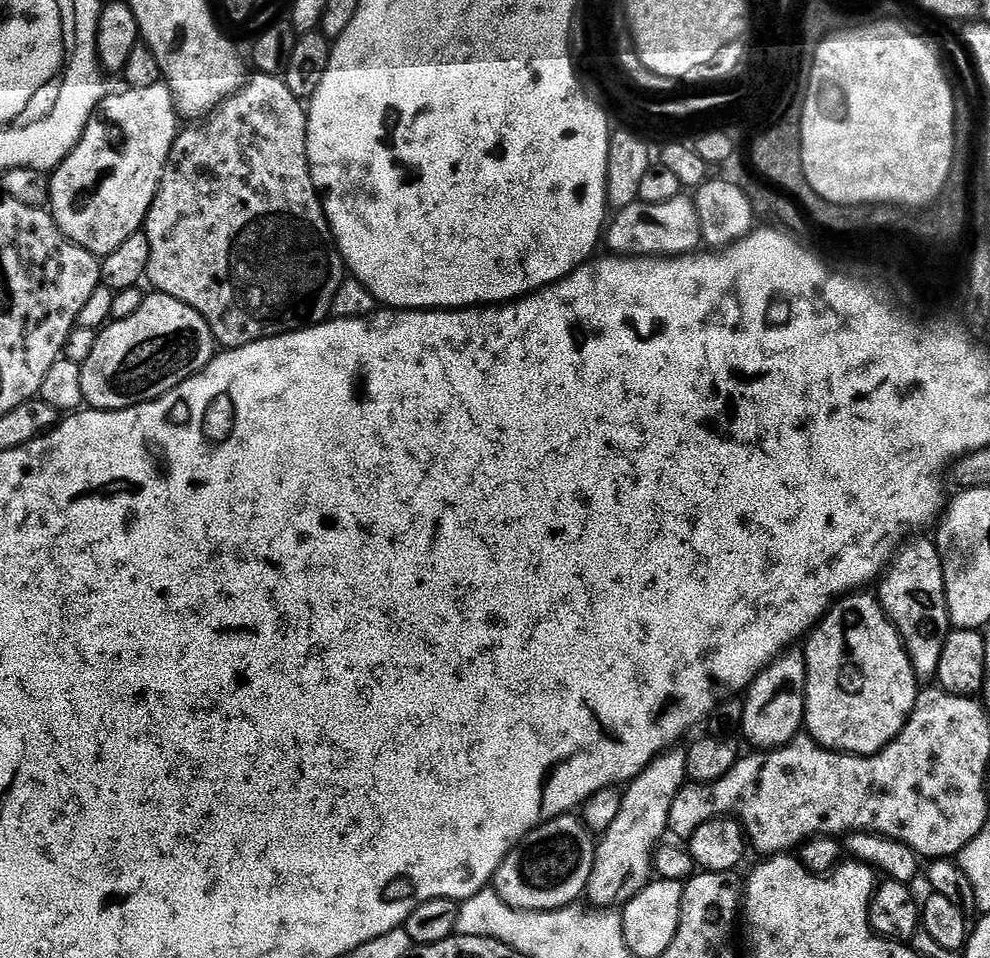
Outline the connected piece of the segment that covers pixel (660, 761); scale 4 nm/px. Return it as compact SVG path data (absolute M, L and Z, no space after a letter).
M673 746L652 760L650 766L643 768L623 789L622 810L618 810L618 818L614 818L610 830L599 837L596 845L594 870L590 870L586 893L589 905L600 910L611 909L616 903L631 900L650 883L654 876L653 855L665 839L664 831L667 833L670 828L670 806L688 779L687 751Z

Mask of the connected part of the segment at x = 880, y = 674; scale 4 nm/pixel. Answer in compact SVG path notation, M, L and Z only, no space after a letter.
M857 590L849 595L839 597L838 602L833 603L828 611L820 617L820 623L816 625L815 629L808 633L802 651L804 661L808 664L808 681L804 695L804 728L807 735L811 736L820 747L828 749L829 752L850 756L879 756L881 750L904 729L906 722L912 717L912 711L918 699L918 681L912 670L912 663L906 654L898 630L888 621L888 615L882 610L879 599L873 593L871 596L868 590Z

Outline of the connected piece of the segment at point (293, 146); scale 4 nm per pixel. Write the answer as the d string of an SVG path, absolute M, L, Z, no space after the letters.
M227 96L227 97L226 97L226 98L225 98L225 100L223 100L223 101L222 101L222 102L221 102L221 103L220 103L220 105L219 105L219 106L217 106L217 108L215 108L215 110L213 110L213 112L209 112L209 113L208 113L208 115L207 115L207 116L205 116L205 117L203 117L203 119L201 119L201 120L200 120L200 121L199 121L199 122L192 122L192 123L189 123L189 124L192 124L192 125L190 125L190 126L189 126L189 128L186 128L186 129L184 129L184 127L183 127L183 128L182 128L182 129L181 129L181 130L180 130L180 131L177 131L177 133L176 133L176 141L175 141L175 142L174 142L174 146L173 146L173 147L172 147L172 149L171 149L171 150L170 150L170 154L169 154L169 155L168 155L168 165L167 165L167 166L165 166L165 168L164 168L164 176L163 176L163 178L161 178L161 180L160 180L160 185L159 185L159 186L158 186L158 190L157 190L157 191L156 191L156 197L155 197L155 198L154 198L154 202L153 202L153 203L152 203L152 205L151 205L151 206L150 206L150 210L149 210L149 211L148 211L148 217L147 217L147 218L145 218L145 220L144 220L144 226L143 226L143 229L142 229L142 231L144 231L144 233L145 233L145 234L146 234L146 238L147 238L147 239L148 239L148 241L149 241L149 242L150 242L150 262L149 262L149 263L148 263L148 275L147 275L147 277L146 277L146 280L147 280L147 283L149 283L149 282L150 282L150 283L152 283L152 284L153 284L153 285L152 285L152 286L151 286L151 287L152 287L152 288L153 288L153 289L155 289L155 291L157 291L157 292L161 292L161 293L162 293L162 294L166 294L166 295L167 295L167 296L169 296L169 297L170 297L170 298L178 298L178 302L186 302L186 306L190 306L190 307L191 307L191 308L193 308L193 309L194 309L194 310L198 310L198 314L202 314L202 318L204 318L204 319L205 319L205 320L206 320L206 322L207 322L207 323L208 323L208 325L209 325L209 326L210 326L210 330L211 330L211 331L212 331L212 333L213 333L213 334L214 334L214 338L215 338L215 339L216 339L216 342L217 342L217 345L219 345L219 347L220 347L220 348L221 348L221 349L224 349L224 350L227 350L227 349L229 349L229 348L241 348L241 347L242 347L242 346L246 346L246 345L247 345L247 344L253 344L253 343L254 343L254 342L258 342L258 341L259 341L259 340L265 340L265 339L266 339L266 338L270 338L270 337L271 337L271 336L281 336L281 335L282 335L282 334L286 334L286 333L287 333L287 332L300 332L300 331L302 331L302 330L303 330L303 329L304 329L304 328L313 328L313 327L314 327L314 326L315 326L315 325L316 325L316 324L323 324L323 323L324 323L324 321L325 321L325 320L327 320L327 319L329 319L329 316L330 316L330 313L331 313L331 310L332 310L332 303L333 303L333 302L334 302L334 294L338 294L338 286L342 286L342 282L343 282L343 281L344 281L344 280L345 280L345 279L346 279L346 265L345 265L345 262L344 262L344 259L342 259L342 257L340 257L340 250L339 250L339 248L337 248L337 246L336 246L336 242L335 242L335 240L333 240L333 239L332 239L332 227L330 227L330 226L329 226L329 224L328 224L328 215L327 215L327 214L326 214L326 213L324 213L324 202L323 202L323 199L322 199L322 197L321 197L321 195L320 195L320 190L319 190L319 188L317 188L317 187L316 187L316 183L315 183L315 182L314 182L314 178L313 178L313 177L312 177L312 171L311 171L311 170L310 170L310 162L309 162L309 161L308 161L308 109L307 109L307 107L306 107L306 106L270 106L270 114L268 114L268 112L264 112L264 110L258 110L258 106L254 106L254 108L252 108L252 106L234 106L234 97L233 97L233 96Z

